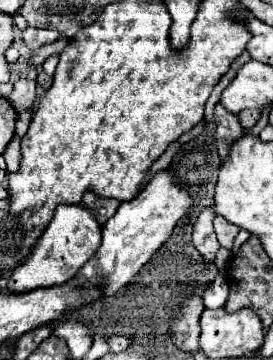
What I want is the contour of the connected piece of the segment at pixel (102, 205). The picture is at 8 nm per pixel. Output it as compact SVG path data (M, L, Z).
M86 193L84 195L84 205L96 215L96 219L110 219L114 213L116 213L116 209L118 209L118 201L116 199L112 199L112 211L110 211L110 201L108 199L100 199L100 197L96 197L94 193Z

